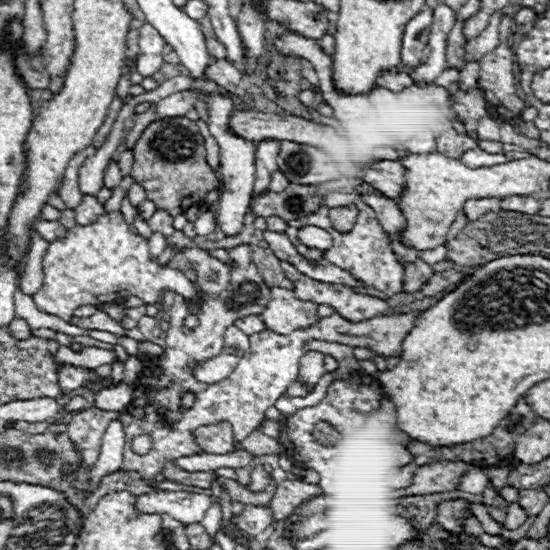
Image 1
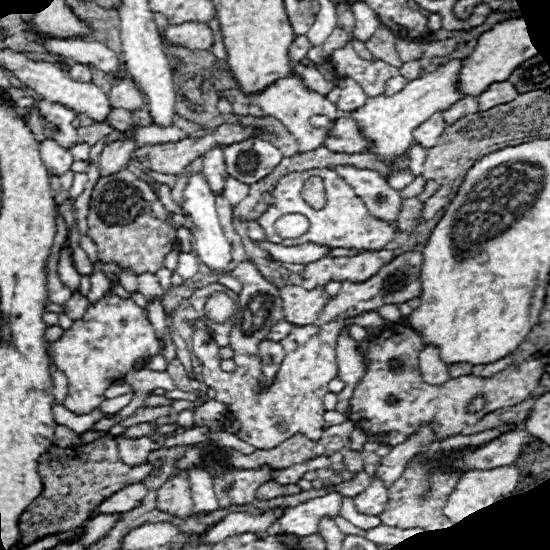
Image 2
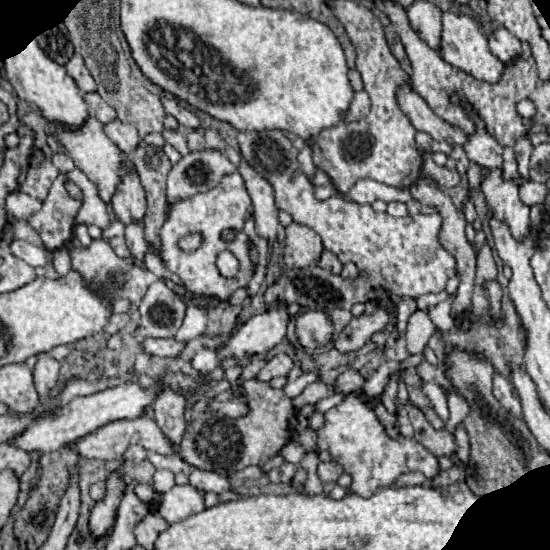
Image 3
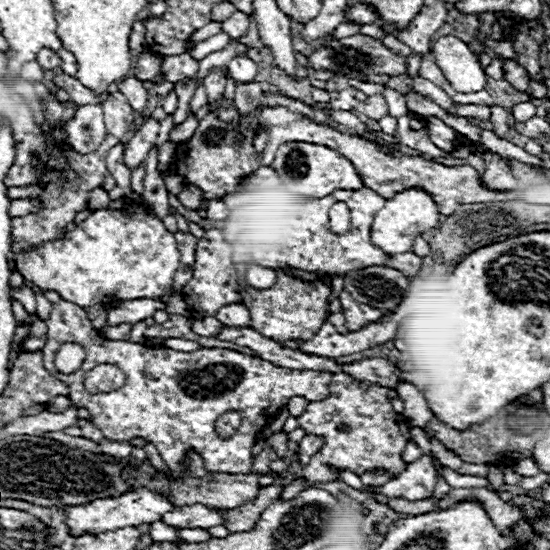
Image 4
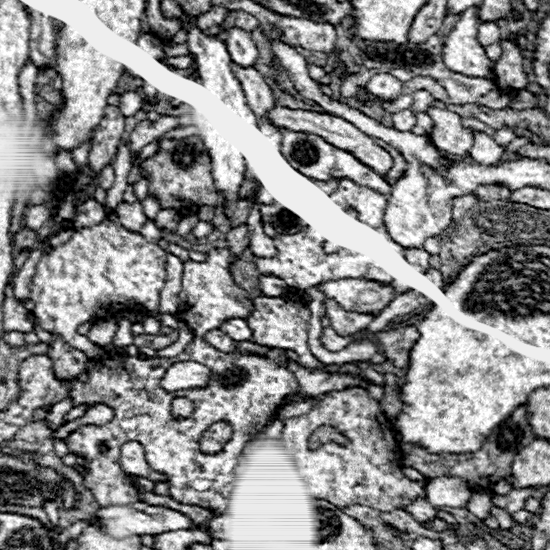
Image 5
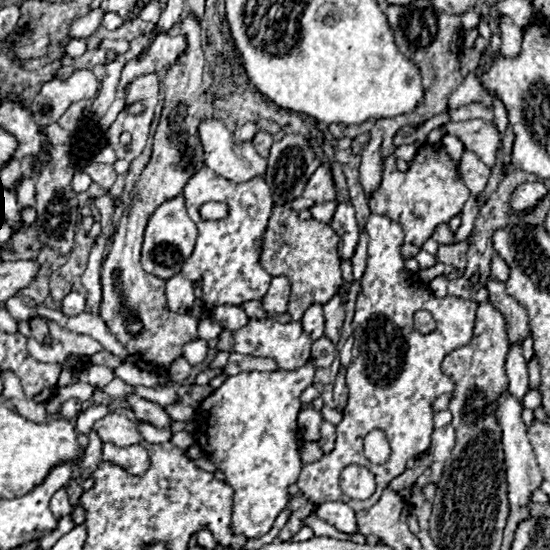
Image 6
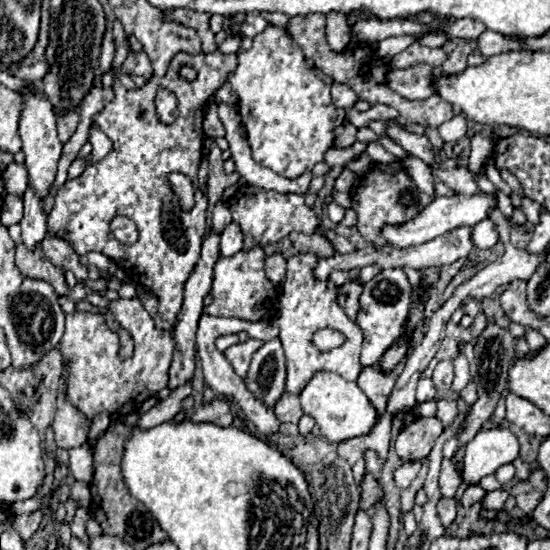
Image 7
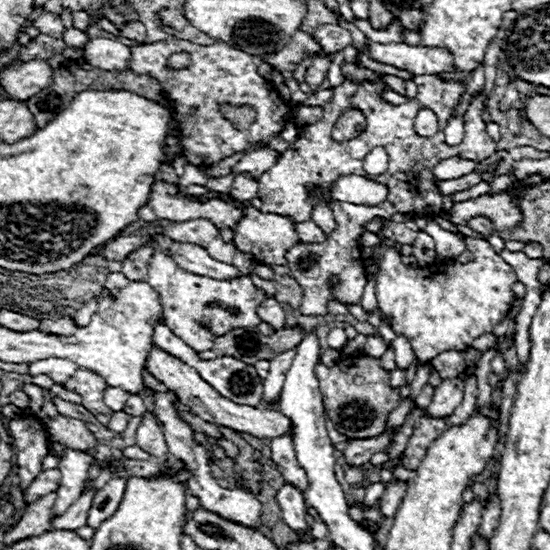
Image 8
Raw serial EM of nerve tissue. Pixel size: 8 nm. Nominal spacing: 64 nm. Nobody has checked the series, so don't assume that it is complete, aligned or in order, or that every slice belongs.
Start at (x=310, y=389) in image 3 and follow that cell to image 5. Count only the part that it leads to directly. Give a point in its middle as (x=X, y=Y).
(x=169, y=220)

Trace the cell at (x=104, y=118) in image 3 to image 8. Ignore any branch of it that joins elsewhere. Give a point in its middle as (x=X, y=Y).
(x=7, y=318)

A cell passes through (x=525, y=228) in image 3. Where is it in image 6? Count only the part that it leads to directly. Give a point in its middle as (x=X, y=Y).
(x=524, y=476)

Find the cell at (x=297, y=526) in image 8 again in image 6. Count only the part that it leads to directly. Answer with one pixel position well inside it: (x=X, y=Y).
(x=75, y=302)

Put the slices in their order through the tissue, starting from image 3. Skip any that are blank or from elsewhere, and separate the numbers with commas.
3, 2, 1, 8, 5, 7, 4, 6

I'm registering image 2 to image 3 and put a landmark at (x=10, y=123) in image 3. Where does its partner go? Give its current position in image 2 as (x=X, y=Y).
(x=451, y=25)

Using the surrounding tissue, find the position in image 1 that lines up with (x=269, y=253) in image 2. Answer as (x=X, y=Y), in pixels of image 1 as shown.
(x=279, y=252)

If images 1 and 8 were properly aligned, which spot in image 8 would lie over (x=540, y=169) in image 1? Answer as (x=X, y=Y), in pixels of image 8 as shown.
(x=0, y=352)

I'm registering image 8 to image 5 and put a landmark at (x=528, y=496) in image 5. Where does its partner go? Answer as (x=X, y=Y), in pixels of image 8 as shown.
(x=30, y=48)

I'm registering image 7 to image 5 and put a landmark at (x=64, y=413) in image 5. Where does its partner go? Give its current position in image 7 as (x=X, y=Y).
(x=145, y=77)

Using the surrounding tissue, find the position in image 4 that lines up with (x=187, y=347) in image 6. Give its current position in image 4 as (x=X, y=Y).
(x=202, y=187)

